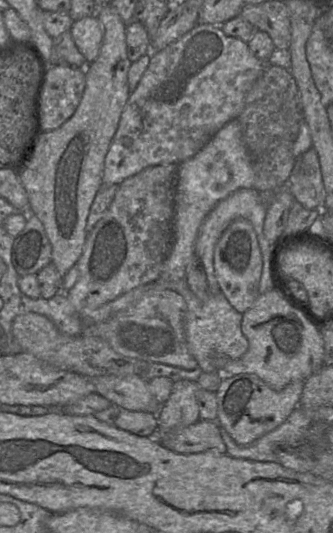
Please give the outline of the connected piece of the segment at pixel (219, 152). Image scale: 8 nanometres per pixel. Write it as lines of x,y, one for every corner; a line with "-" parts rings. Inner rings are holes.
238,119
225,124
192,158
178,165
174,188
172,246
164,261
161,278
177,280
186,277
186,267
195,252
199,229
216,204
241,188
253,188
254,169
244,144

